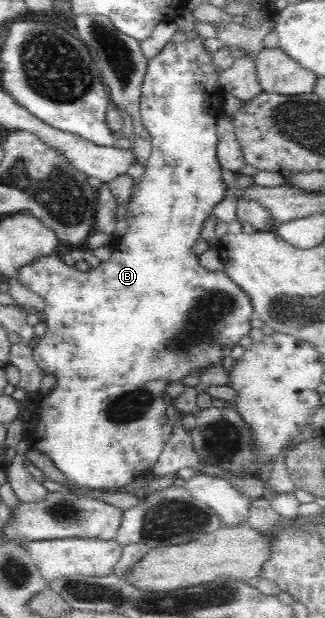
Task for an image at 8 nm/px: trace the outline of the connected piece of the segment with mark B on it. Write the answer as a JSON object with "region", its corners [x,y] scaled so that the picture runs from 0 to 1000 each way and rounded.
{"region":[[[615,60],[554,71],[520,66],[492,86],[462,95],[449,121],[440,125],[431,176],[443,206],[465,222],[468,244],[446,269],[446,280],[409,301],[406,314],[388,328],[388,377],[348,385],[338,395],[345,409],[332,422],[298,426],[277,439],[243,440],[172,413],[120,416],[98,426],[74,427],[49,439],[49,451],[135,484],[138,500],[132,503],[142,510],[145,537],[102,563],[102,579],[138,607],[166,610],[160,633],[148,633],[148,639],[117,655],[123,675],[105,686],[105,701],[86,707],[86,715],[92,714],[98,727],[117,727],[142,739],[154,739],[160,749],[203,769],[206,775],[246,788],[283,788],[283,791],[382,788],[382,783],[403,782],[403,773],[422,775],[462,762],[486,746],[505,720],[529,707],[532,699],[532,691],[517,686],[508,673],[514,655],[498,646],[511,626],[523,620],[560,620],[569,610],[603,600],[618,607],[646,592],[686,594],[686,581],[714,571],[717,561],[738,558],[738,550],[763,544],[775,532],[769,519],[788,511],[763,476],[735,461],[726,461],[686,435],[646,439],[622,432],[612,417],[594,408],[603,392],[618,387],[628,359],[655,348],[655,338],[677,325],[705,320],[702,301],[686,293],[683,270],[674,267],[668,251],[665,193],[686,183],[683,154],[689,152],[668,138],[677,117],[652,110],[652,87],[628,81]]]}

